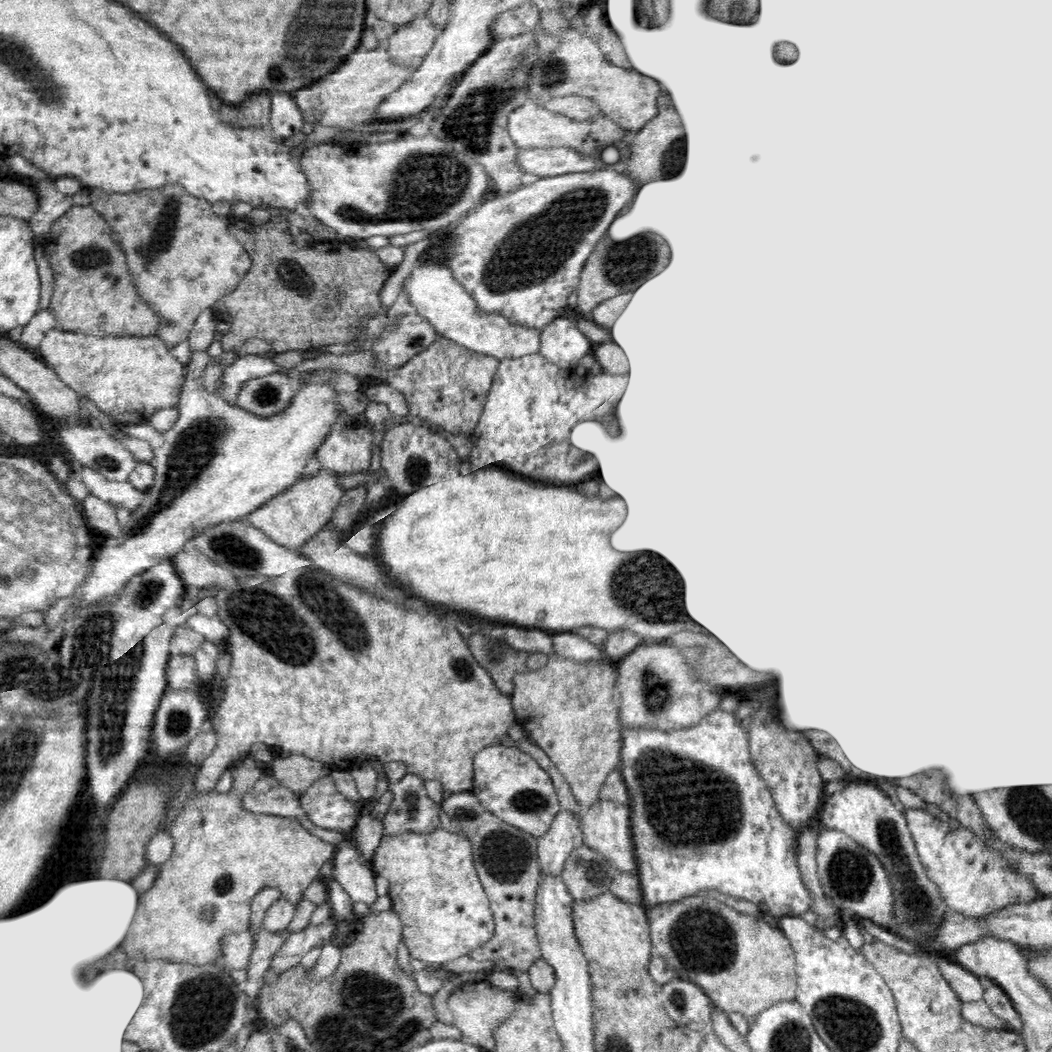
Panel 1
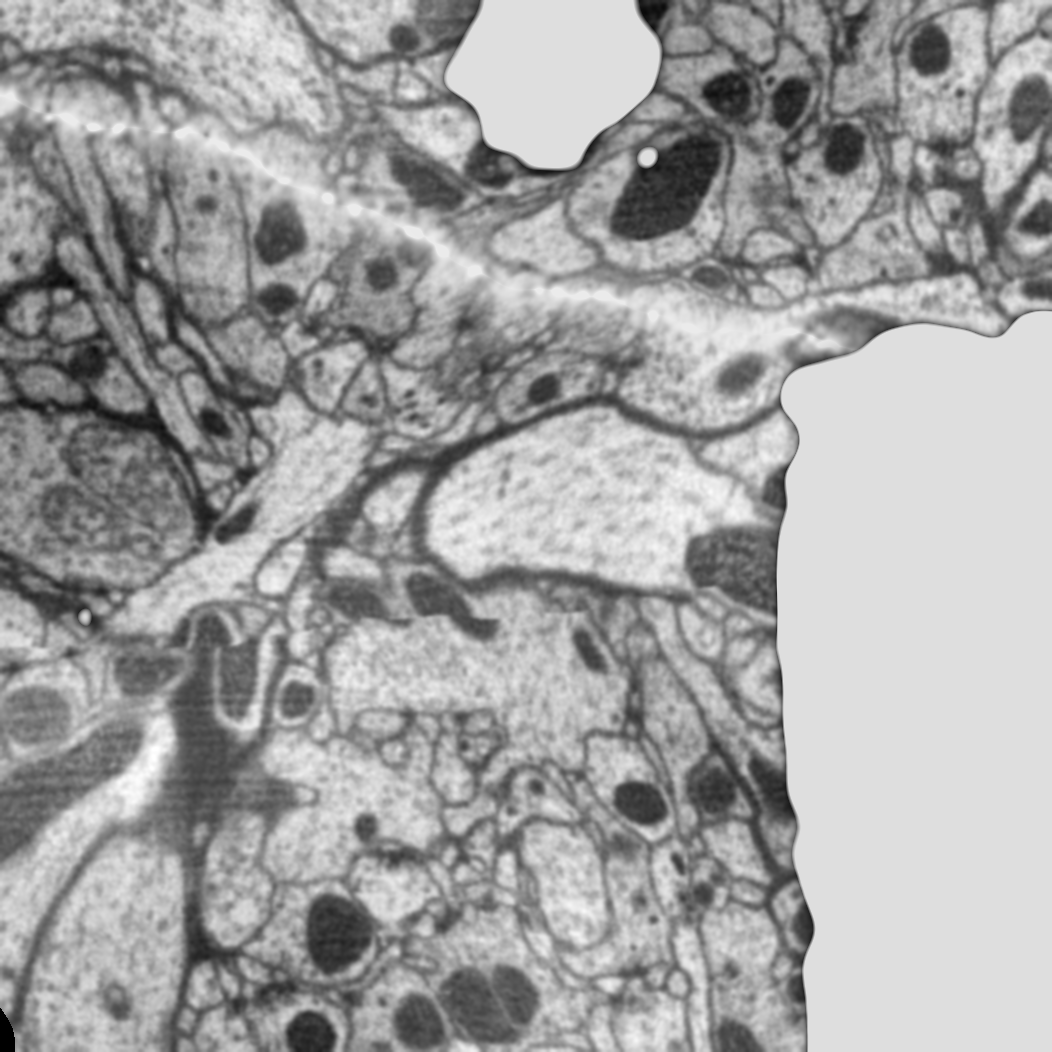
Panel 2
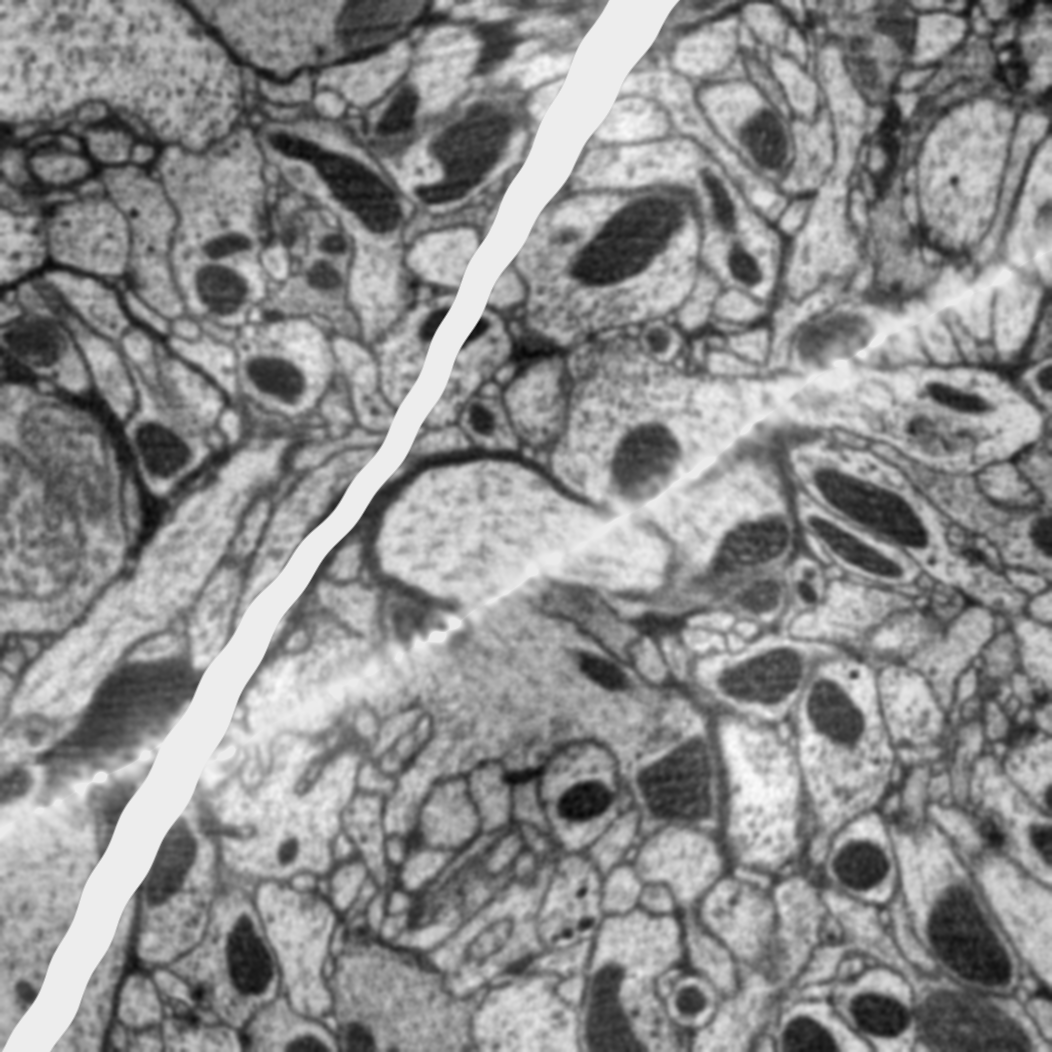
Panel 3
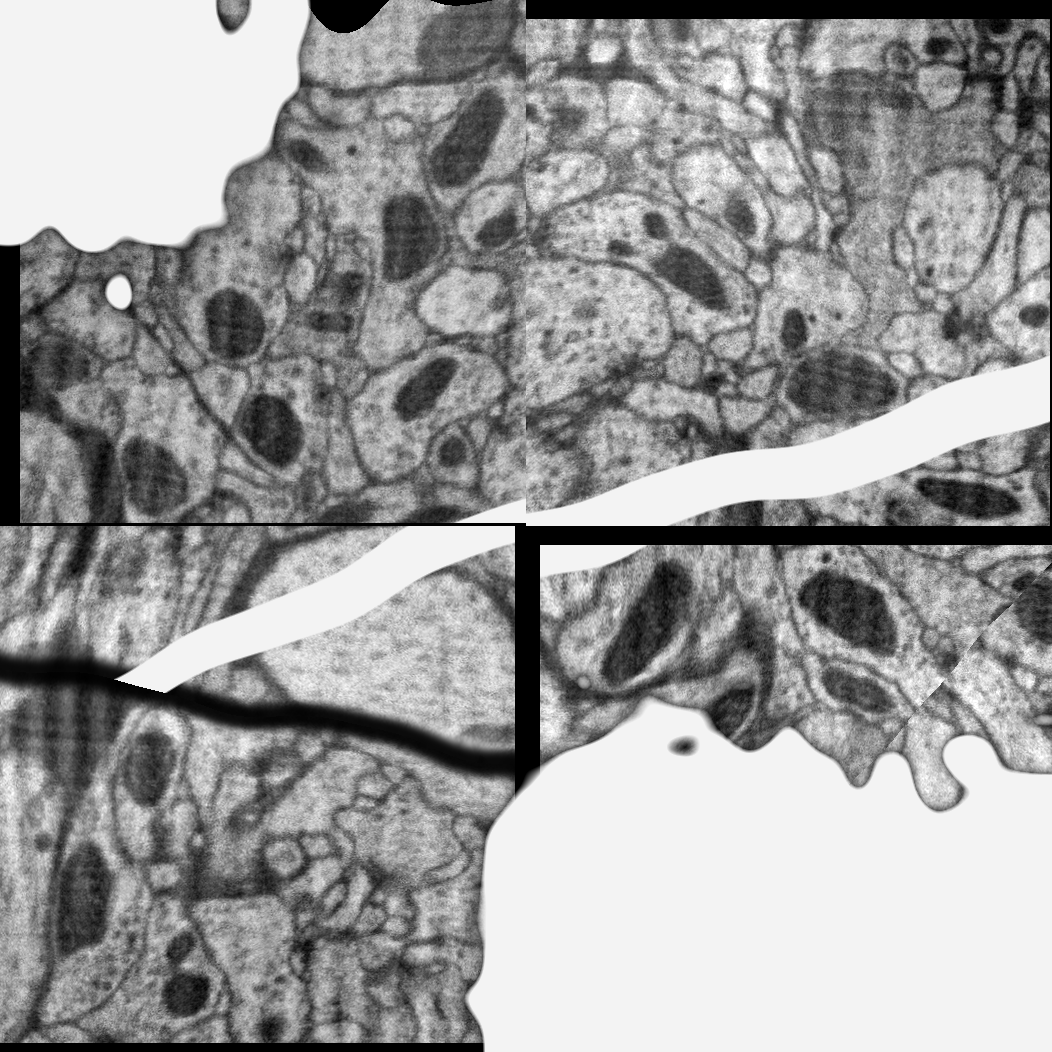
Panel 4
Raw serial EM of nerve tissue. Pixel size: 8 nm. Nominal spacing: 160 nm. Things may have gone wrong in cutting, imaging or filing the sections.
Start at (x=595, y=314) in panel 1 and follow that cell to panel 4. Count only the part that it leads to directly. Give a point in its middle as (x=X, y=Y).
(x=736, y=347)

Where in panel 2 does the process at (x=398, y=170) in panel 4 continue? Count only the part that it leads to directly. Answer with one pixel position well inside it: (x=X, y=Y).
(x=450, y=281)

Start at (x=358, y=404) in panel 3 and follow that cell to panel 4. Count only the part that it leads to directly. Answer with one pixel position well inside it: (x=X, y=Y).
(x=342, y=472)

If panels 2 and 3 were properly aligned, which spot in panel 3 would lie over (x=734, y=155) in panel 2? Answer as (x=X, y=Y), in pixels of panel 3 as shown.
(x=736, y=196)

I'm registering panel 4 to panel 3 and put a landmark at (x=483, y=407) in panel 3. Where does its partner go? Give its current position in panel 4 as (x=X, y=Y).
(x=458, y=457)

